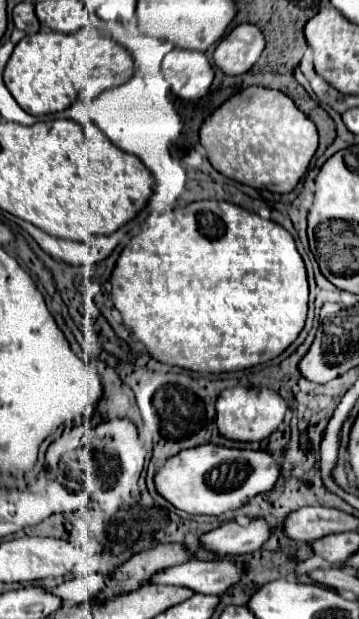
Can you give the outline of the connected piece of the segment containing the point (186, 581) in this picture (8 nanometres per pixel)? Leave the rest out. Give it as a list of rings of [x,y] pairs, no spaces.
[[[189,560],[183,564],[169,566],[167,570],[159,570],[149,584],[171,584],[171,586],[185,586],[197,594],[221,594],[229,586],[237,584],[243,566],[235,562],[199,562]]]

